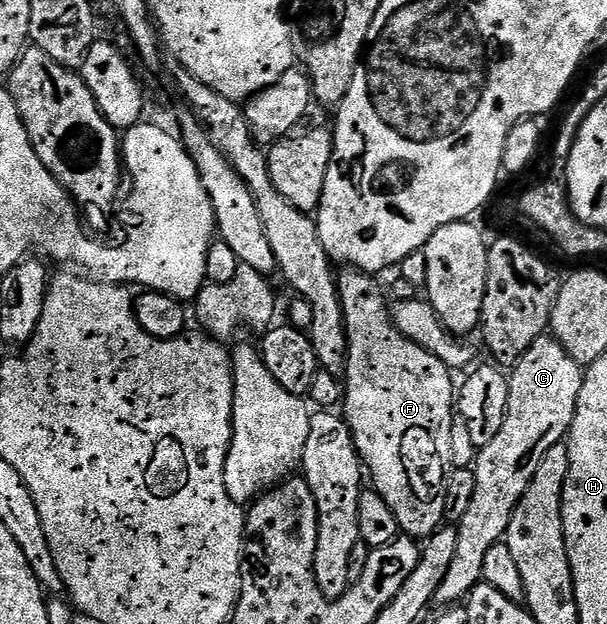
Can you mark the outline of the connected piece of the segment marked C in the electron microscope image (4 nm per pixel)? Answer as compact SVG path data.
M551 336L534 340L526 352L511 367L508 380L508 411L502 424L502 432L490 440L490 444L479 447L474 463L476 471L476 487L474 500L470 500L470 508L466 516L456 526L458 532L458 549L454 552L454 560L450 564L450 572L446 572L446 580L436 593L437 599L444 604L456 604L467 599L472 589L482 580L482 563L486 560L486 552L494 548L508 533L508 525L516 511L516 505L522 500L526 488L530 488L530 480L534 480L534 472L538 472L538 464L542 464L542 456L554 448L554 444L565 441L566 435L572 429L574 412L578 404L580 389L584 383L585 371L580 363L575 362L566 352L560 341Z

